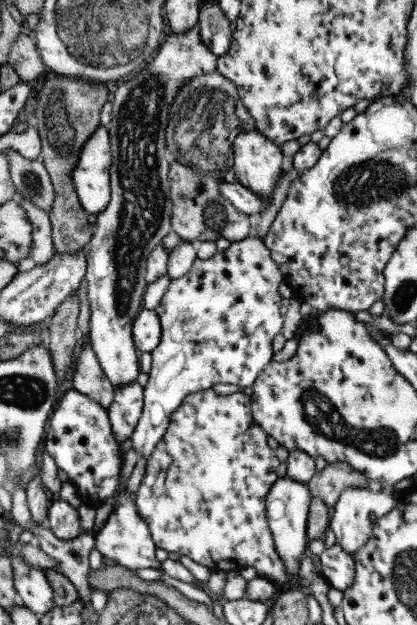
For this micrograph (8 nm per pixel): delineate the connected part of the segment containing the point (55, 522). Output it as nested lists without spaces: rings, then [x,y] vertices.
[[[54,497],[48,509],[46,525],[60,540],[71,540],[80,535],[81,523],[78,508],[68,501]]]

